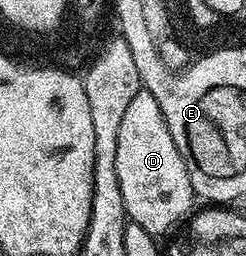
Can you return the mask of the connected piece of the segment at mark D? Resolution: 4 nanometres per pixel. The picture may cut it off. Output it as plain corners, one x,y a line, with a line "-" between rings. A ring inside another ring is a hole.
144,88
138,91
135,99
131,99
123,114
119,143
115,147
115,175
119,175
119,191
123,191
126,218
151,234
162,235
176,221
184,222
194,208
195,194
183,155
179,155
179,147
175,147
171,131
167,131
167,119
163,119
155,95

